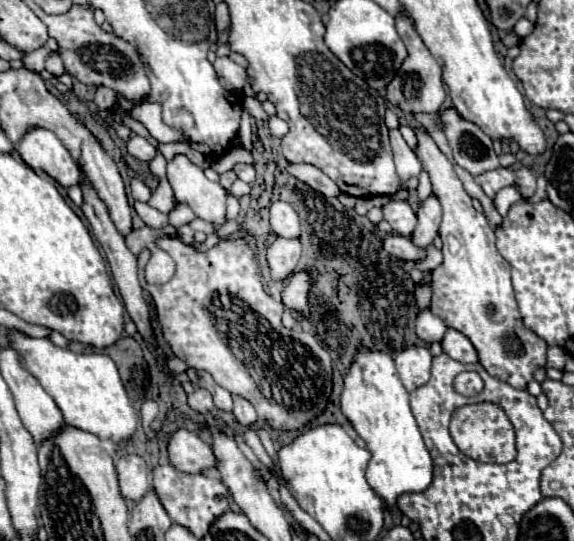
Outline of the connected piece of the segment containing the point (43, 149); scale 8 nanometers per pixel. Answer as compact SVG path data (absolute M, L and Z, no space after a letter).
M32 127L20 139L16 151L32 169L46 171L62 187L78 185L80 169L76 161L72 161L68 149L52 131L46 131L42 127Z

